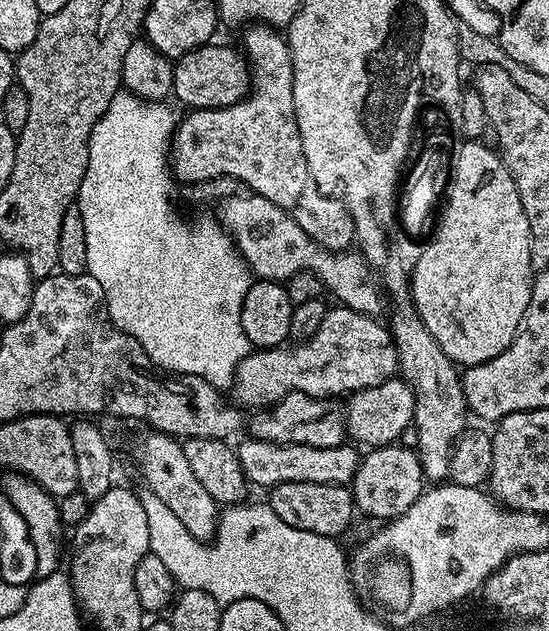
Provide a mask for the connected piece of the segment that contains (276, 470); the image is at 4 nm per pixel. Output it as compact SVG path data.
M251 437L245 440L244 444L235 448L242 473L248 478L249 484L256 486L257 483L258 486L264 487L263 489L271 489L286 481L318 481L322 485L334 485L335 483L348 485L356 476L356 470L362 458L361 452L356 452L357 448L348 441L334 445L330 449L318 449L314 445L282 445Z

